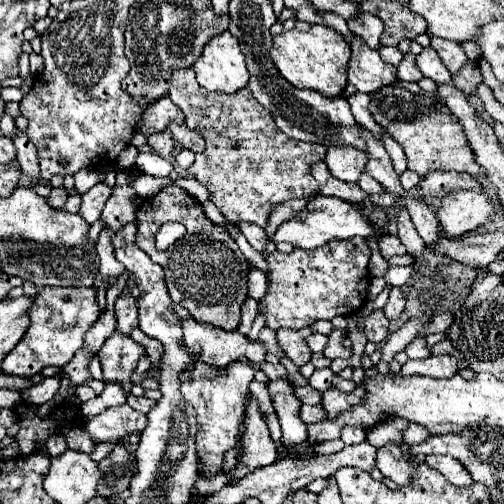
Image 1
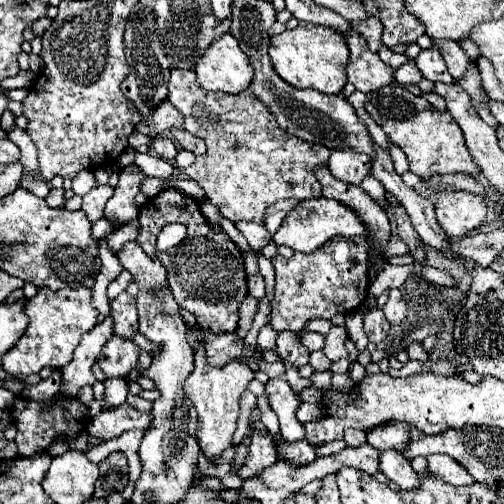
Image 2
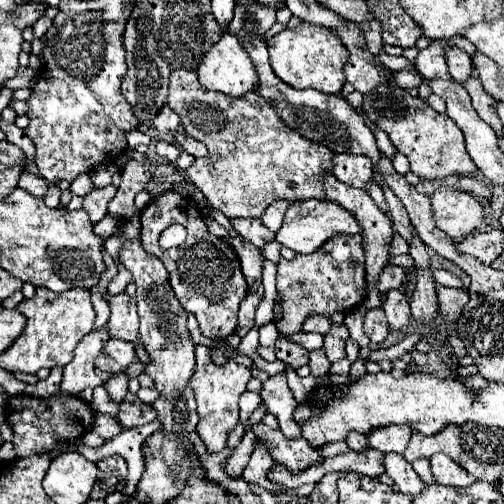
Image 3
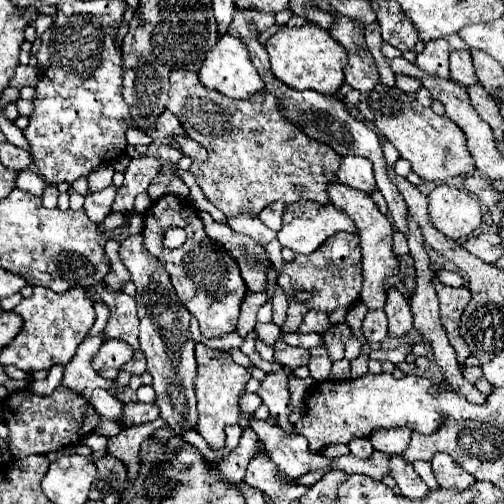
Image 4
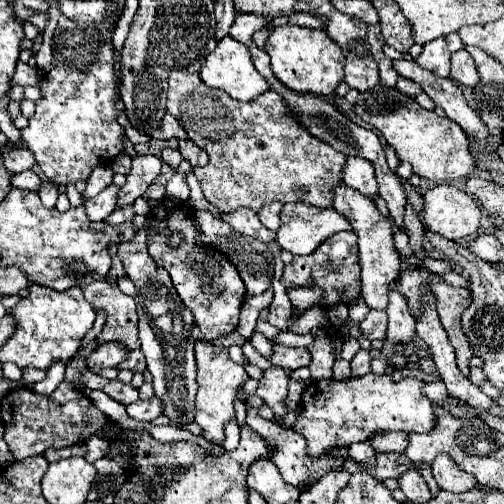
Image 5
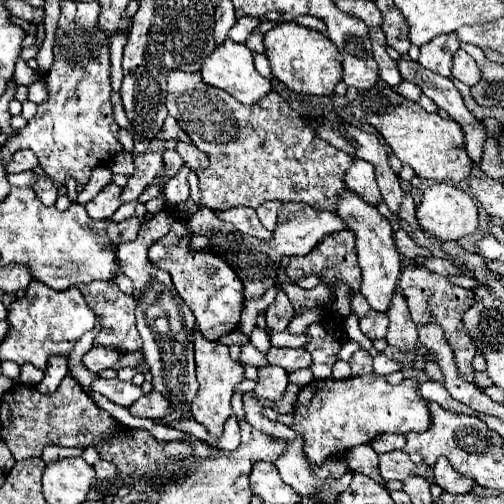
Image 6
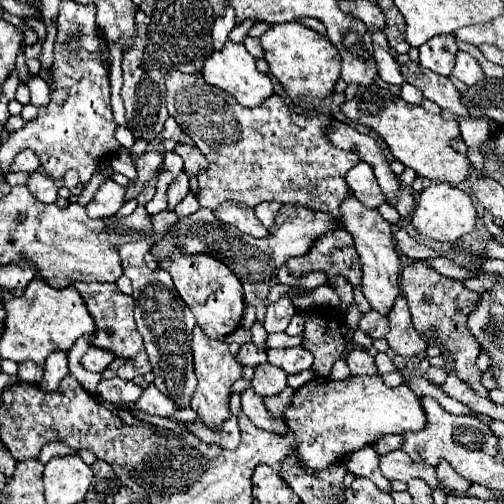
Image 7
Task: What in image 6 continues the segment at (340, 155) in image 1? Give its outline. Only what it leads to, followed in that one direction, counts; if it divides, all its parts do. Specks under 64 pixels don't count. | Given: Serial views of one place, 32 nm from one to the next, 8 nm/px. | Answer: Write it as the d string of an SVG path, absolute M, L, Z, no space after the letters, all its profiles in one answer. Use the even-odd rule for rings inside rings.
M356 158L350 164L348 172L344 174L344 182L348 188L352 188L356 194L360 194L370 204L378 204L382 200L376 178L374 178L374 168L366 160Z

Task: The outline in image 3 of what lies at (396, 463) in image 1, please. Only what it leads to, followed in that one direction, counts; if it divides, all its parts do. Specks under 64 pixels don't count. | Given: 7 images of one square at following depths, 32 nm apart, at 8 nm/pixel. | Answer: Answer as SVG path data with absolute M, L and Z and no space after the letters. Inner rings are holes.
M396 452L384 454L384 470L394 480L394 484L400 488L400 492L406 492L406 494L420 494L422 492L424 482L412 470L410 462L404 460L402 454L396 454Z

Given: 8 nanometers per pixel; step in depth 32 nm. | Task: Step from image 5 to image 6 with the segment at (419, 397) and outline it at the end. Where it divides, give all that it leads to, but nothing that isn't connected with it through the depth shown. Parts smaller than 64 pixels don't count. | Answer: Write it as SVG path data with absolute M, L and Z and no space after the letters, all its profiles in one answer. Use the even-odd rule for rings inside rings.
M364 374L348 380L312 380L298 394L292 430L304 438L304 454L312 464L324 462L356 444L366 444L384 432L426 432L430 428L430 408L428 400L420 396L418 386L414 378L390 384L380 374Z

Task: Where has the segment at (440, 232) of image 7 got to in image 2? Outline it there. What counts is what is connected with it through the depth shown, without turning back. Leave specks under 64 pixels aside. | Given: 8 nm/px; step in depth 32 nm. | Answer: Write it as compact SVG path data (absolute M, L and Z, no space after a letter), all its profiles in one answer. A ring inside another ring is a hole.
M446 190L436 198L436 218L446 236L462 238L486 222L488 202L482 194Z

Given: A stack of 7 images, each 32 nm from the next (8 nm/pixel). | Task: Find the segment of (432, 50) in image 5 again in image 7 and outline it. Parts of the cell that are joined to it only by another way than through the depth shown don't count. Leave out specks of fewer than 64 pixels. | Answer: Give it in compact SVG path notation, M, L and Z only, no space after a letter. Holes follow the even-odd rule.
M454 34L436 36L420 46L420 64L424 68L430 68L432 72L450 76L450 72L454 68L456 52L458 52L458 44L456 44Z

